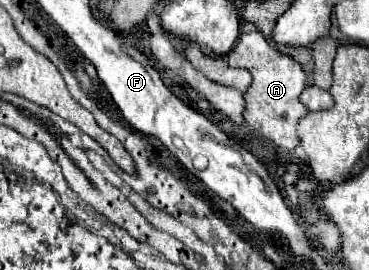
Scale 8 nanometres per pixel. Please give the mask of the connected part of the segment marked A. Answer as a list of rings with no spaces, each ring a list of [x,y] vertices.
[[[260,31],[240,35],[234,49],[226,55],[226,61],[230,67],[242,67],[252,73],[252,85],[244,93],[246,123],[278,147],[288,151],[296,149],[300,143],[296,135],[296,123],[308,113],[308,109],[298,99],[302,89],[306,87],[306,73],[302,71],[302,67],[292,57],[272,49]]]

